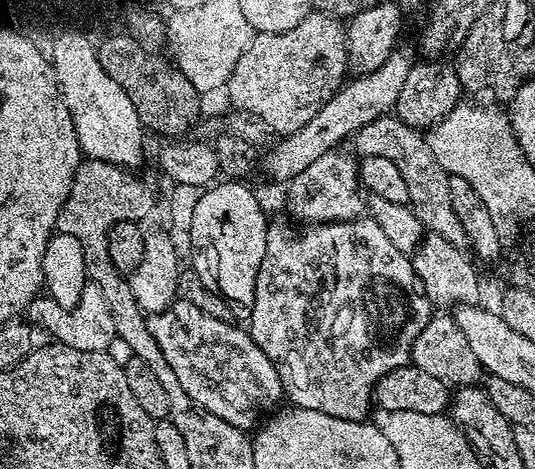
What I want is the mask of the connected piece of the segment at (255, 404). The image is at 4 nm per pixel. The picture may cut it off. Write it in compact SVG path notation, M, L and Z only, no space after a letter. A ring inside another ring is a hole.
M181 299L166 310L155 313L148 322L154 342L158 342L158 350L162 350L170 370L174 370L178 382L182 382L182 390L190 394L192 401L210 414L226 418L230 426L252 430L265 419L264 412L271 413L277 407L275 404L284 396L284 387L278 378L278 370L274 370L274 362L270 362L270 358L266 358L266 354L262 354L262 350L252 341L252 333L243 327L236 327L235 323L218 322L218 318L202 314L198 306L190 306L190 302Z

